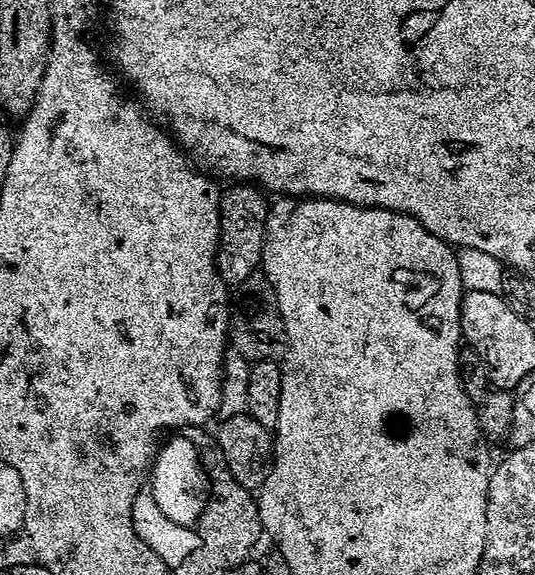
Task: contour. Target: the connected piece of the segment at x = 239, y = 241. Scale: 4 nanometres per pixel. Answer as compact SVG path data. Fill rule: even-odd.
M237 184L219 199L219 248L216 254L216 269L223 282L236 286L256 273L263 259L266 238L269 200L264 191L253 184Z

